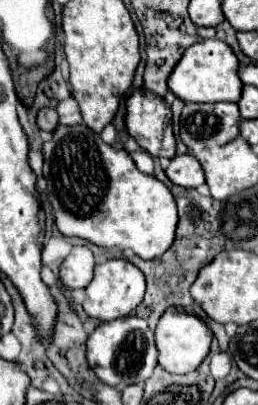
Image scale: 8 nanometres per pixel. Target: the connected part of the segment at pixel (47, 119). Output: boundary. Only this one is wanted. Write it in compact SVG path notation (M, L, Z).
M44 107L44 109L40 109L36 123L38 123L38 127L40 127L42 131L46 131L46 133L54 133L56 127L58 127L58 113L56 113L54 109Z

